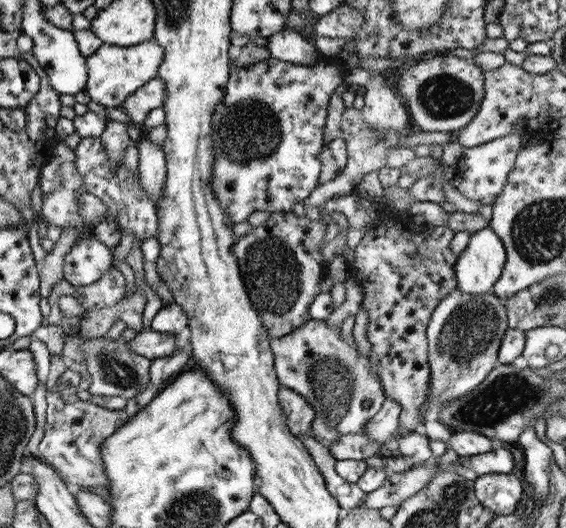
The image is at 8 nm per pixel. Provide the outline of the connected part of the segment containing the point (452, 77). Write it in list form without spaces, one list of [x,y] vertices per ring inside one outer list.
[[[451,53],[437,57],[432,54],[419,59],[399,75],[397,83],[397,94],[408,111],[410,124],[415,130],[430,133],[461,130],[479,110],[484,95],[481,68]]]

